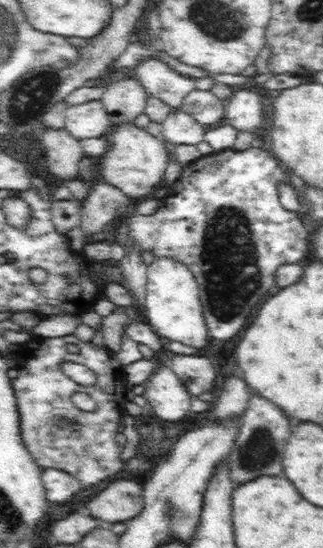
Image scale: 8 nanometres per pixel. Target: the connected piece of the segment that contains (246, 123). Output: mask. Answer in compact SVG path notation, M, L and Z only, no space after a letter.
M234 90L229 98L223 100L225 116L222 124L230 124L238 131L257 132L263 126L263 102L252 90Z

